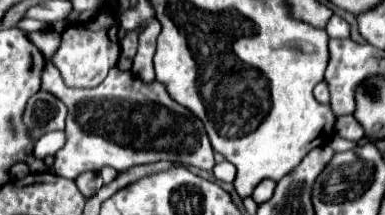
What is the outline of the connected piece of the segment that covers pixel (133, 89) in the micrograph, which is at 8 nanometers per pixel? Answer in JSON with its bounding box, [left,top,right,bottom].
[41,63,215,179]

